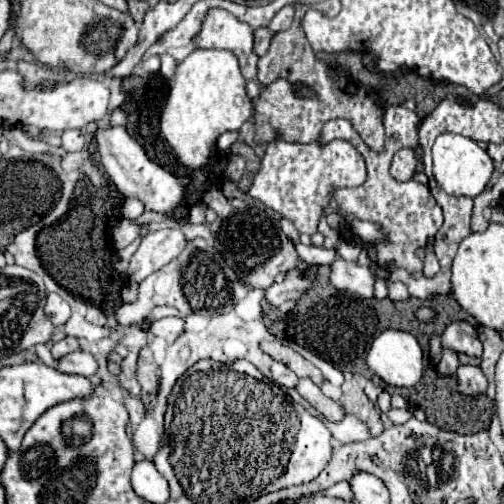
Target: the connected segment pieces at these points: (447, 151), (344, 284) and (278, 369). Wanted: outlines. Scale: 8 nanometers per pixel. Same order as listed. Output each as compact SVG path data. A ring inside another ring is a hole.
M445 132L433 144L433 176L437 184L453 196L469 196L475 198L485 190L493 174L493 160L489 154L471 138Z
M343 258L331 264L331 284L337 290L349 290L363 298L375 296L375 276L367 266L357 266L355 262L345 262Z
M273 362L273 364L271 364L271 380L273 380L275 384L279 384L279 386L295 388L295 384L297 384L299 378L297 378L285 364Z

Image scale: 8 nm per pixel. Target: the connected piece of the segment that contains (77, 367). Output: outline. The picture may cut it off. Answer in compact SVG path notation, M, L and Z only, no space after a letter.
M77 350L59 360L59 370L67 374L79 374L85 378L95 378L97 374L97 360L93 354Z

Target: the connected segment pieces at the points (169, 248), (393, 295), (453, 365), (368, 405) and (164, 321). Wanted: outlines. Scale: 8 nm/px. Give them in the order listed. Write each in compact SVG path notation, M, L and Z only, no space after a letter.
M165 228L165 230L149 232L141 240L137 252L129 262L127 278L133 282L143 282L149 274L153 274L155 270L163 268L173 258L177 258L185 248L185 244L187 240L181 230Z
M389 282L389 298L391 300L407 300L409 292L403 282Z
M443 350L441 360L439 360L439 364L437 364L437 372L439 372L441 376L449 376L449 374L455 374L457 368L459 368L459 358L457 358L457 354L455 354L453 350Z
M347 376L345 384L343 384L343 406L347 412L359 416L361 420L367 422L367 426L371 428L371 432L379 434L383 430L377 406L373 402L369 402L369 398L365 396L361 384L357 382L357 378Z
M161 318L161 320L153 320L151 328L149 328L157 338L165 340L167 344L173 344L177 340L177 336L183 334L185 330L185 320L183 318Z

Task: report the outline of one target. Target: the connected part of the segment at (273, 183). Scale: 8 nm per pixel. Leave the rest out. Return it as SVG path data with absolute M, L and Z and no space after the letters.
M273 140L267 144L261 168L253 178L249 196L261 200L283 218L291 220L301 234L313 236L319 220L325 216L325 208L335 196L337 188L361 186L367 178L363 156L345 140L331 140L327 144L291 144L285 140Z

